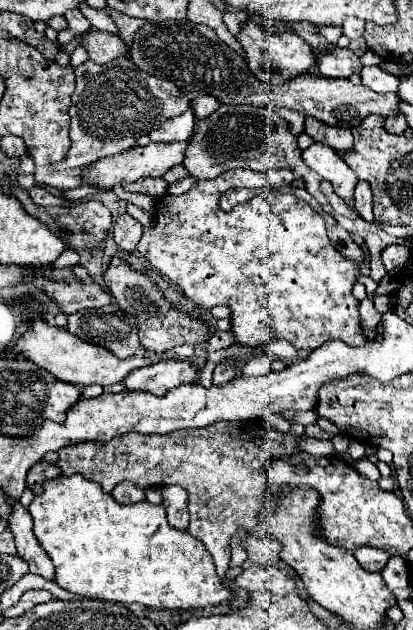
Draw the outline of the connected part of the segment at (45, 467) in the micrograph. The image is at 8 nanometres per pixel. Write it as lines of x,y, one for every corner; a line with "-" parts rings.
40,461
36,463
30,471
28,471
28,477
26,477
26,485
34,491
34,493
40,493
40,483
44,479
54,479
58,477
62,471
54,465
54,463
46,463
46,461

